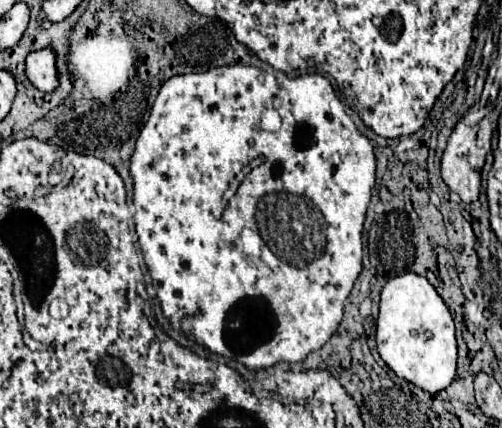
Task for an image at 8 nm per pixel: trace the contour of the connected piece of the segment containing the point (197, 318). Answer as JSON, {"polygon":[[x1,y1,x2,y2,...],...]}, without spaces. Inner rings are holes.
{"polygon":[[239,63,215,67,205,73,171,77,159,89,151,115,137,137,129,173,133,179,135,231,139,235,139,245,161,303,161,311,171,321,173,329,183,329,185,319,189,319,187,325,201,347,239,361,249,371,267,369,277,363,299,363,331,339,343,319,343,305,353,289,353,283,363,269,361,231,371,191,376,184,376,158,369,139,357,131,353,119,347,115,343,103,337,99,331,83,323,75,288,77],[273,107,281,115,281,131,267,133,261,129,261,113]]}

